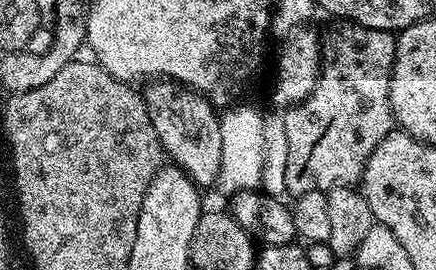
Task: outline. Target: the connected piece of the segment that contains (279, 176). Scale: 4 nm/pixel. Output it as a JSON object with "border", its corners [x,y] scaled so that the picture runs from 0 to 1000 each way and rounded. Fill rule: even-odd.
{"border":[[[546,389],[523,400],[502,441],[507,633],[498,674],[500,696],[511,696],[521,722],[537,722],[564,700],[601,704],[624,722],[647,719],[654,704],[654,604],[658,600],[649,452],[638,430],[601,419],[576,389]]]}

